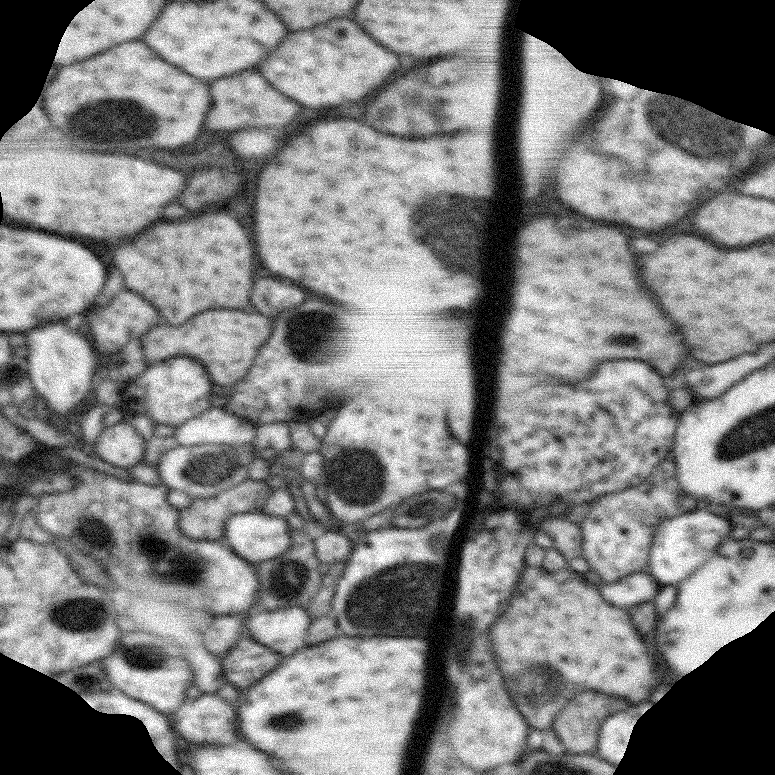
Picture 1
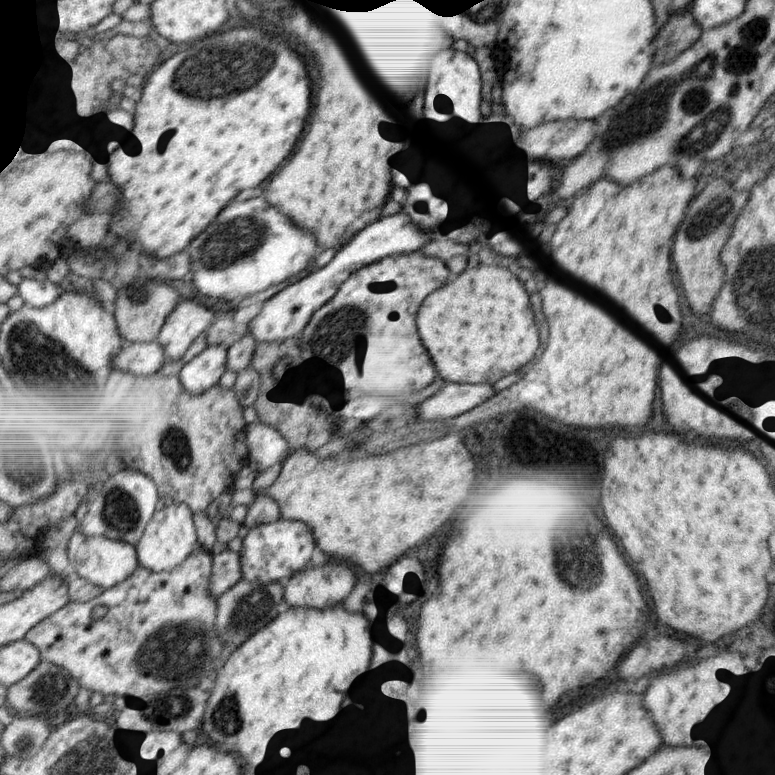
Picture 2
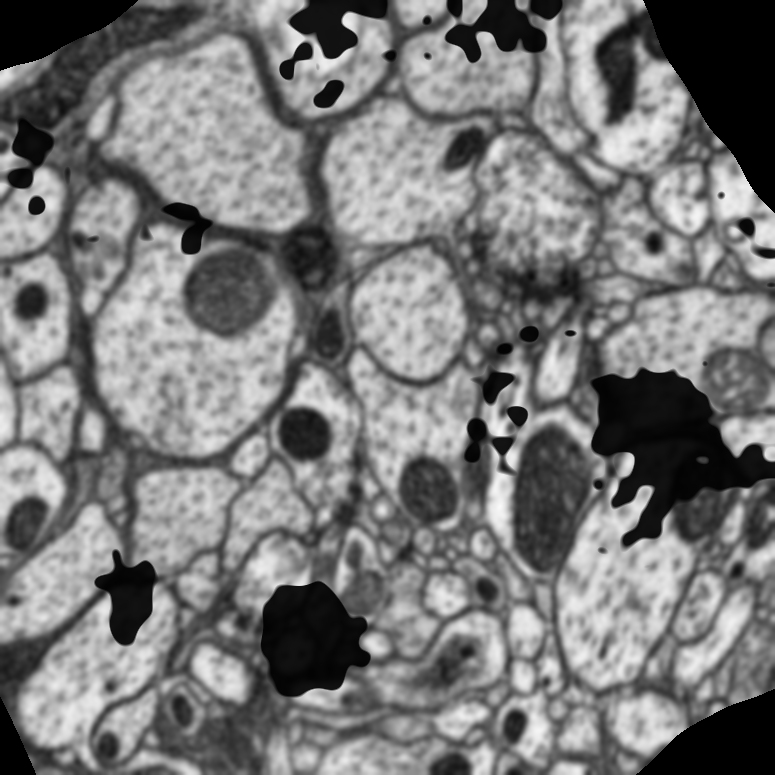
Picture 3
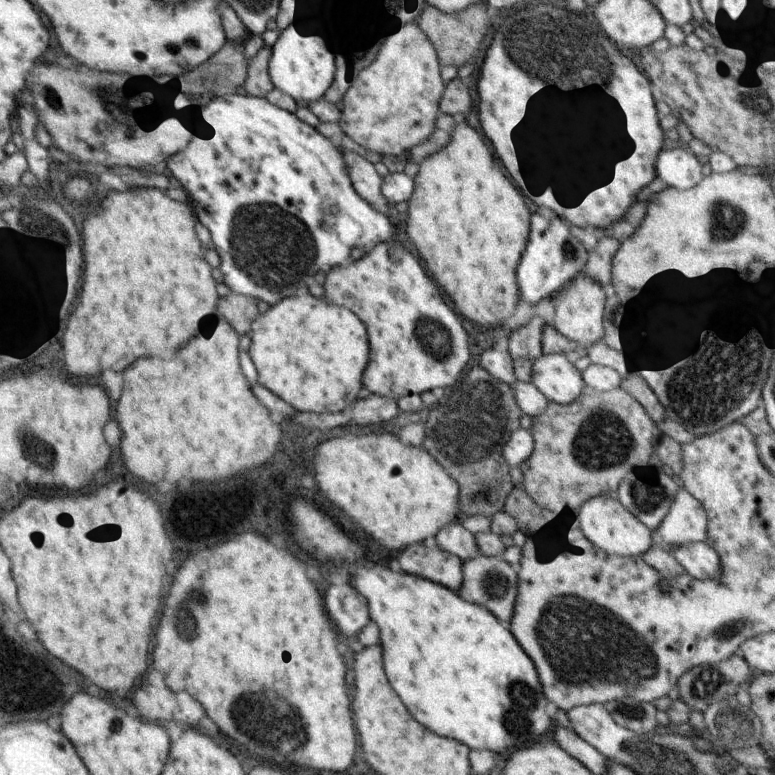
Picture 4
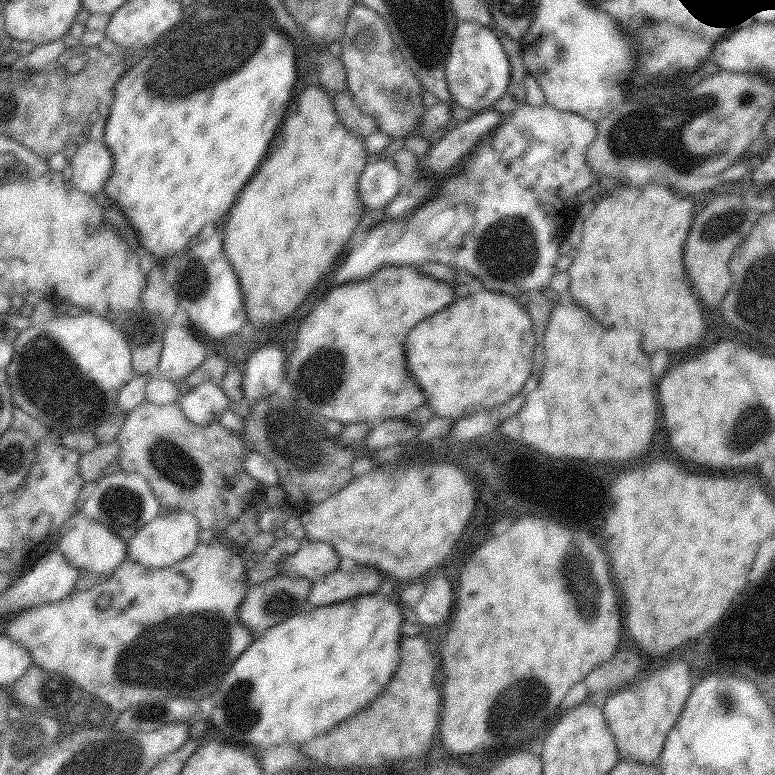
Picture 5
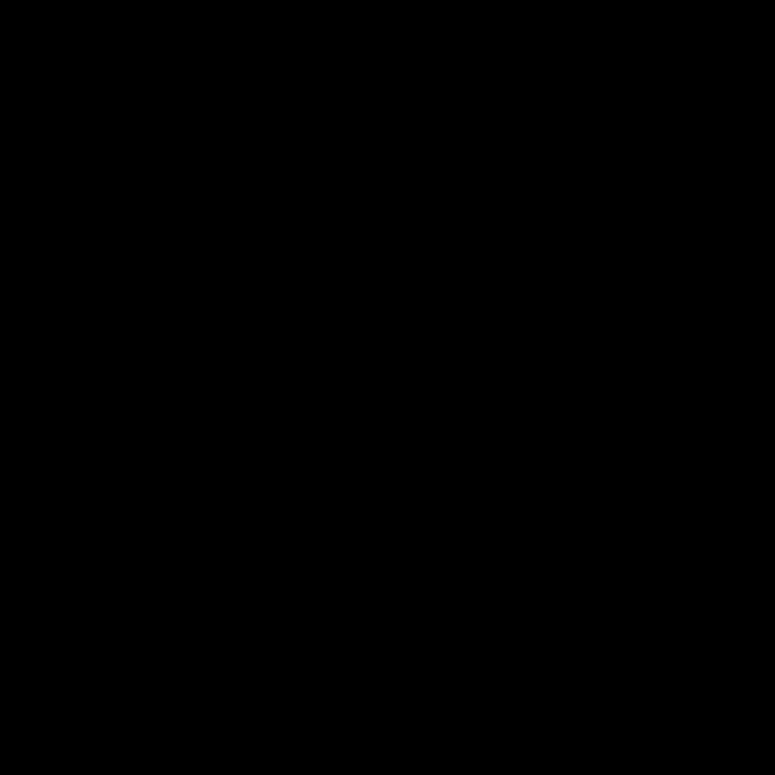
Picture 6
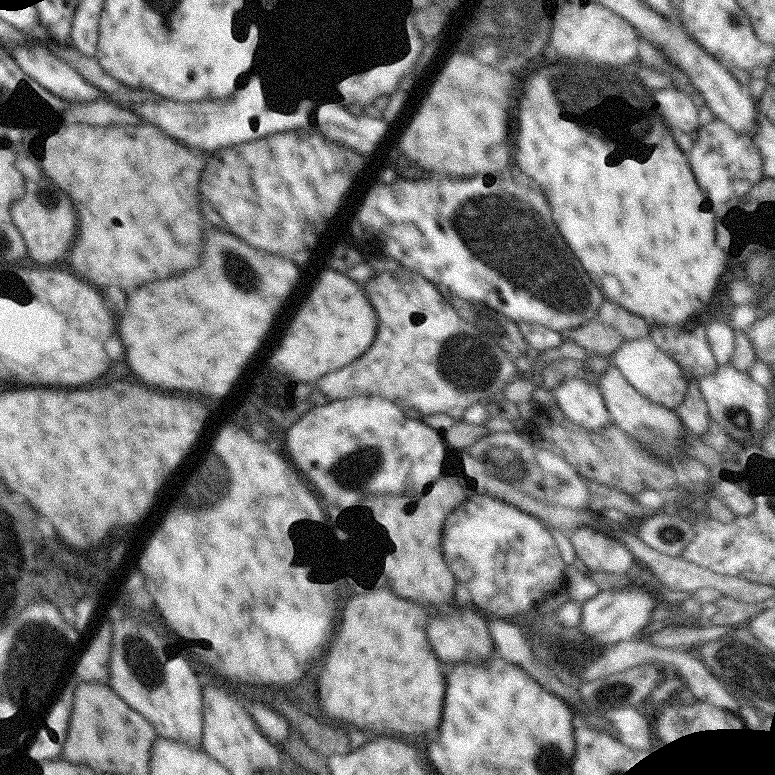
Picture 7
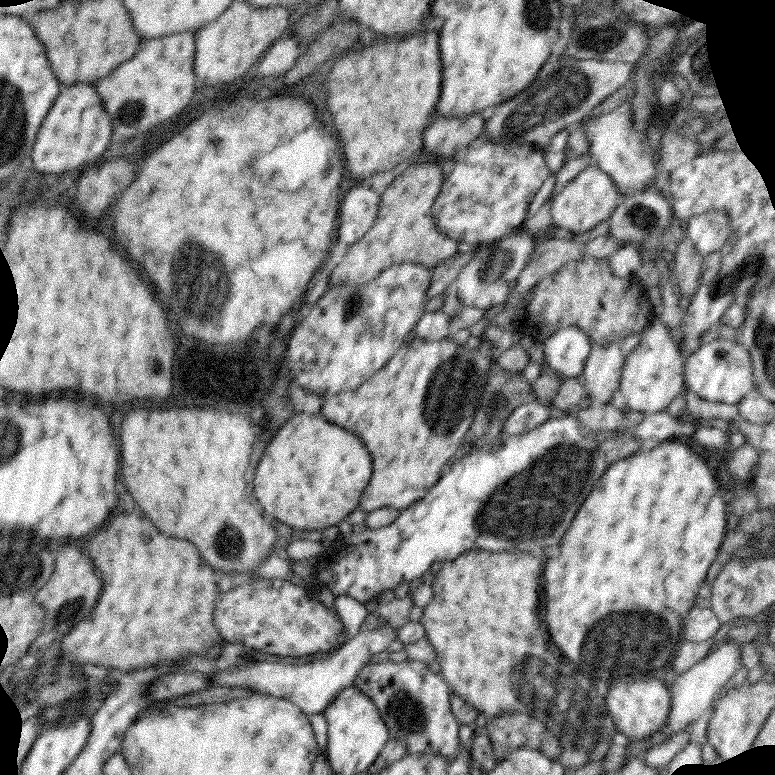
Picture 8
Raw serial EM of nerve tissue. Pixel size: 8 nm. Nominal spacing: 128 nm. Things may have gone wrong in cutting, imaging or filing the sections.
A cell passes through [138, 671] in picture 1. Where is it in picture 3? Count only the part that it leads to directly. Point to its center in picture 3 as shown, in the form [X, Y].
[526, 726]

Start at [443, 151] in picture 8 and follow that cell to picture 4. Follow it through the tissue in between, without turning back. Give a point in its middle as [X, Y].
[436, 564]

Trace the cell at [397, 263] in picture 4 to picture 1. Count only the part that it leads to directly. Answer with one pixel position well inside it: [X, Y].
[385, 445]

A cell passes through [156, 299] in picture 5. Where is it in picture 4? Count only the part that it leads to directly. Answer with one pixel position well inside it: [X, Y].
[599, 265]

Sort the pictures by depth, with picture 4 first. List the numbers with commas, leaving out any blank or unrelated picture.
4, 5, 2, 8, 7, 3, 1

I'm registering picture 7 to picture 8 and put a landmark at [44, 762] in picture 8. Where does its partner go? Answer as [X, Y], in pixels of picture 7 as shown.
[19, 45]

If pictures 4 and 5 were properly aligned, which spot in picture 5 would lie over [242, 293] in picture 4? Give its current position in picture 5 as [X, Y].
[545, 294]

